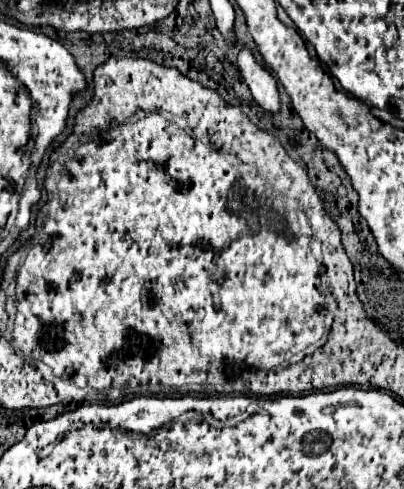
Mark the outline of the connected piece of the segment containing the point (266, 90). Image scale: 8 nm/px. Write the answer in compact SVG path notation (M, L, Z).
M242 46L238 54L238 68L242 72L242 78L250 86L250 92L254 100L266 110L266 112L278 112L280 110L280 98L278 98L278 88L274 76L264 70L252 56L250 48Z

